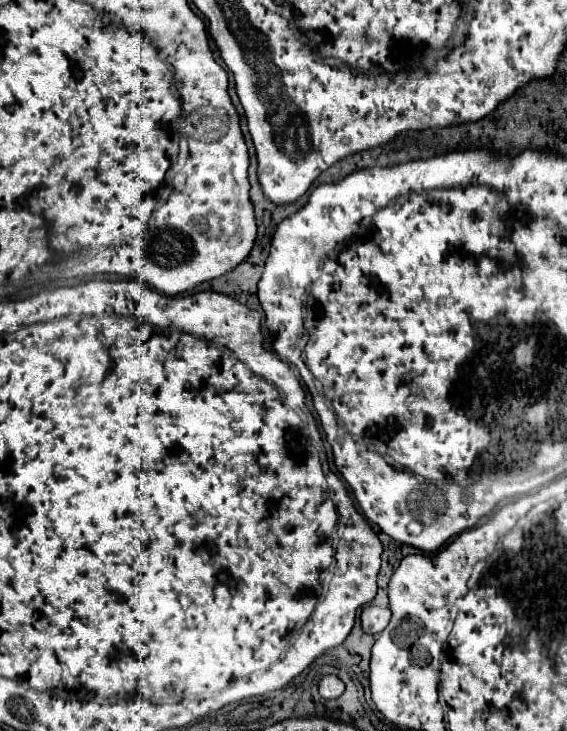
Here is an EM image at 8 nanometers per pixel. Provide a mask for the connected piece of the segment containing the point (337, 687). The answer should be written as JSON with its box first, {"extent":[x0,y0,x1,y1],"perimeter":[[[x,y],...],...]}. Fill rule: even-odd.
{"extent":[319,676,345,700],"perimeter":[[[327,676],[319,682],[319,694],[325,698],[325,700],[335,700],[339,698],[341,694],[345,692],[345,684],[337,678],[337,676]]]}

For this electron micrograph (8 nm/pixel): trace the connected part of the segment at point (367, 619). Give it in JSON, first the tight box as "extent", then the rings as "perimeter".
{"extent":[361,606,391,634],"perimeter":[[[365,606],[361,612],[361,626],[367,634],[379,634],[387,628],[391,620],[391,610],[389,608],[381,608],[381,606]]]}

